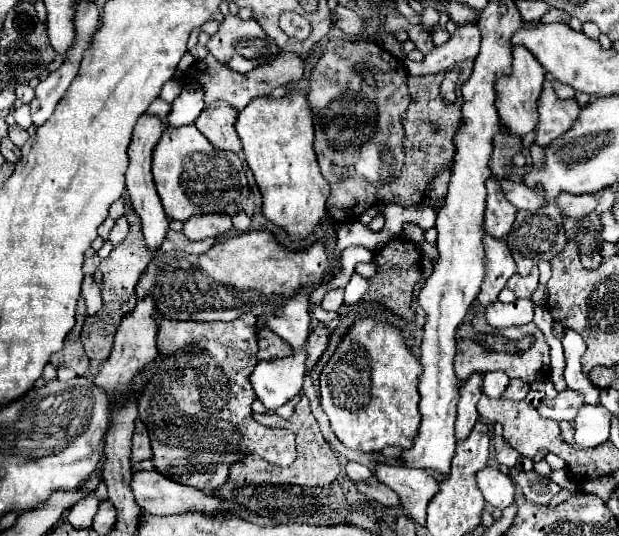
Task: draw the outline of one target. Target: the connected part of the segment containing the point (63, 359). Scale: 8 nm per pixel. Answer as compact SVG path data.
M80 299L78 309L76 309L76 325L74 325L72 333L68 333L68 337L64 339L64 349L50 357L50 363L54 367L70 367L78 375L88 373L88 357L86 357L84 347L80 343L80 329L82 329L84 319L86 319L86 305L85 301Z

